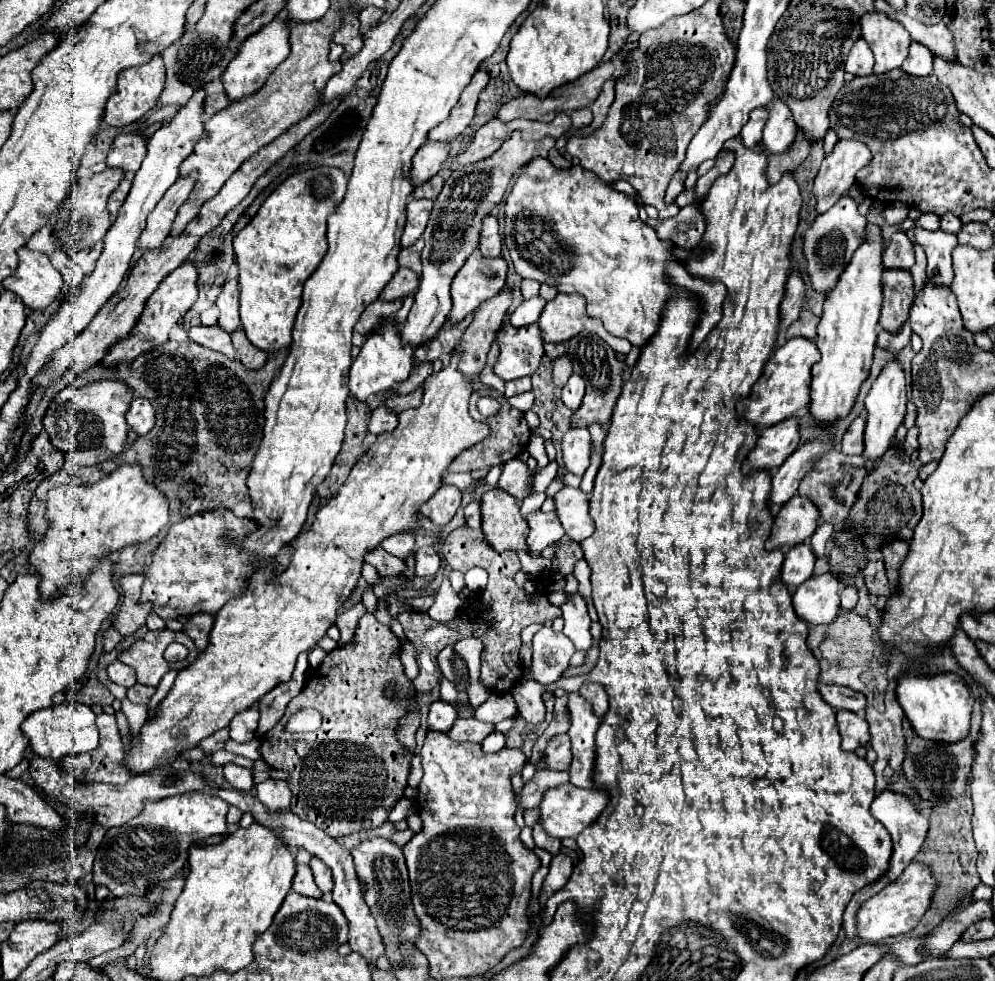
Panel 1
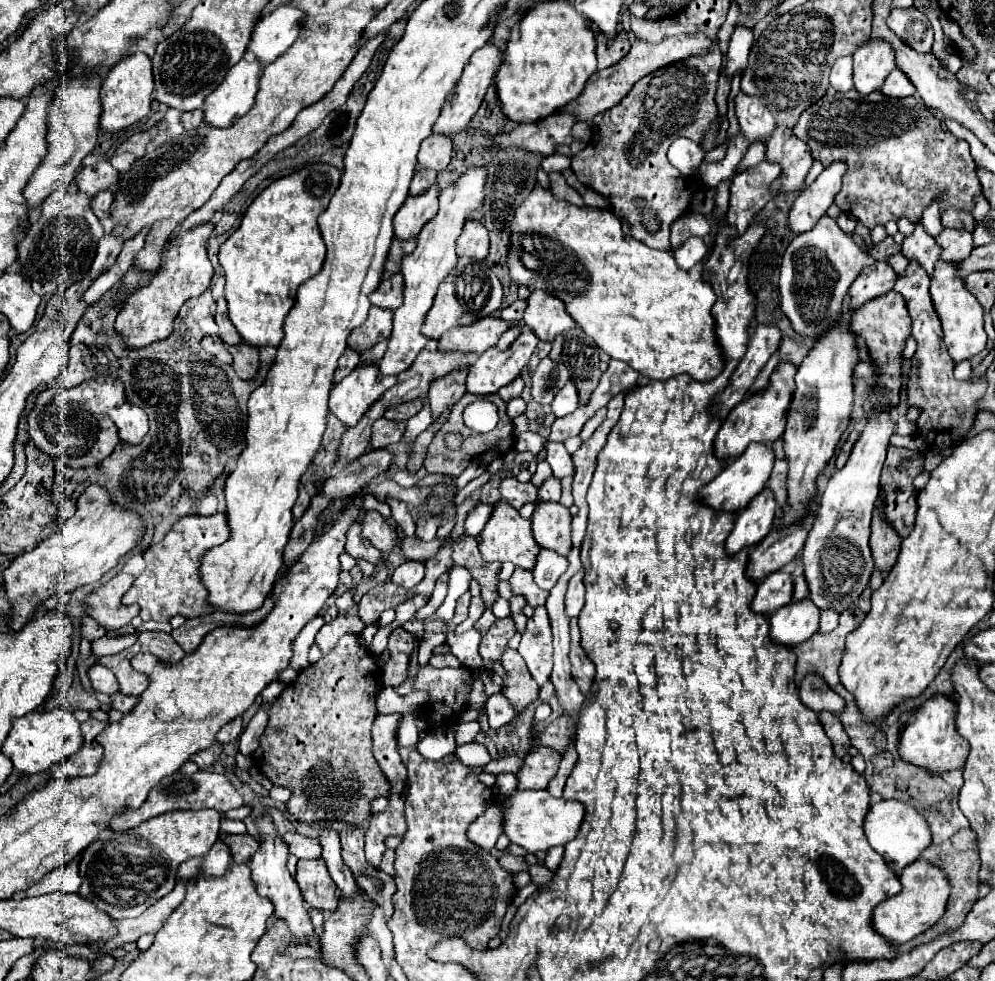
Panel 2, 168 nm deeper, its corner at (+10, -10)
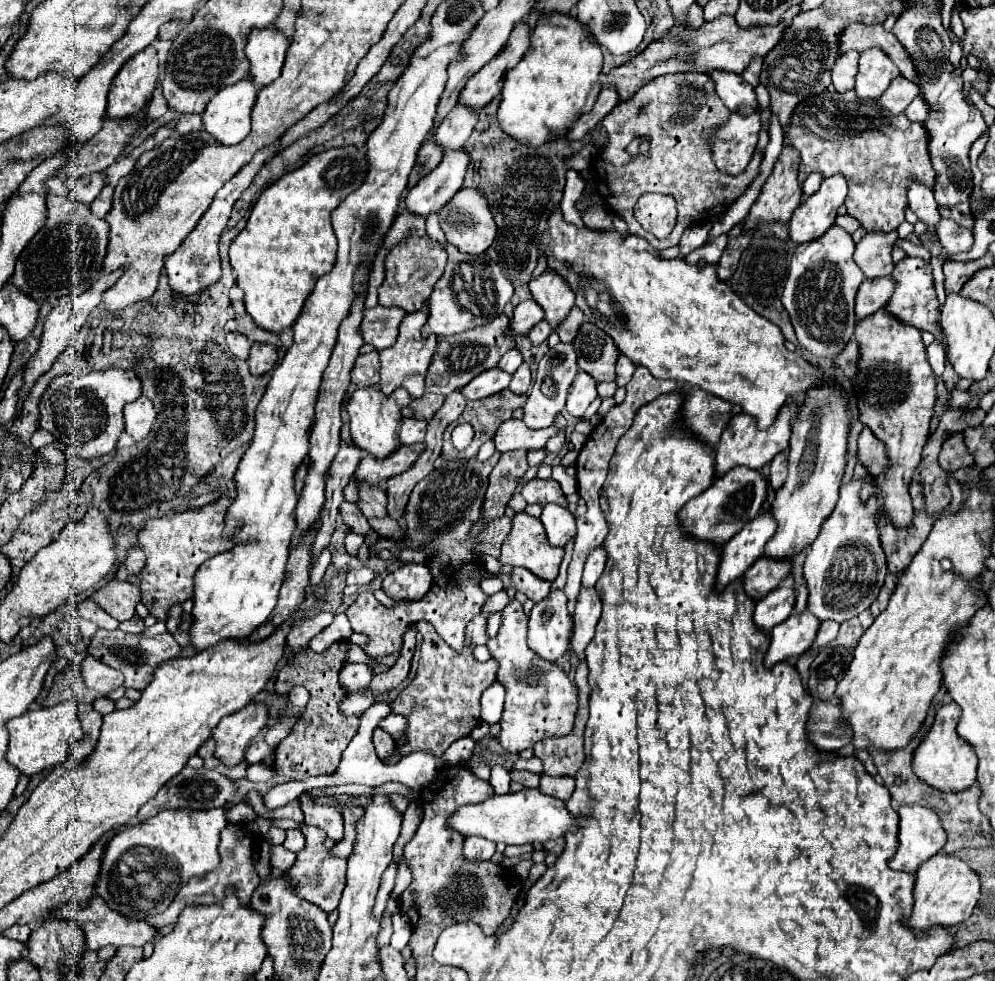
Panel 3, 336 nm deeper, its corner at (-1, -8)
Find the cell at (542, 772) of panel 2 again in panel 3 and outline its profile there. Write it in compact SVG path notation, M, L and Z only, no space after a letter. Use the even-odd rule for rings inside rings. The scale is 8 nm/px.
M511 771L511 791L521 791L525 787L539 787L541 773L531 771Z

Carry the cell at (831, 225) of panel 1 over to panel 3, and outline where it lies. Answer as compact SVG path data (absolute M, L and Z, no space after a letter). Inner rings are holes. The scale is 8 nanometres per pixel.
M839 225L829 227L821 237L801 243L795 249L789 279L783 291L783 307L787 309L791 323L795 327L801 347L813 355L835 357L839 355L855 329L855 295L865 275L853 261L855 243L851 235Z

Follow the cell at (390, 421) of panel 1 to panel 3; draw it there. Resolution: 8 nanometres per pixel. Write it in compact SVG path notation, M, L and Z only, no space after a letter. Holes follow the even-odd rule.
M403 417L401 419L401 427L399 427L399 441L403 445L411 445L411 443L423 441L423 437L425 437L425 425L427 425L427 421Z

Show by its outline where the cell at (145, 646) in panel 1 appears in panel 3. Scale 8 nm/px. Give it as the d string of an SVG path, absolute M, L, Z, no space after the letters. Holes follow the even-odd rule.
M99 629L89 647L87 647L87 653L93 655L95 659L103 661L105 665L121 671L125 675L125 689L133 687L133 689L139 689L143 691L147 687L147 683L151 681L151 675L153 675L153 669L157 663L161 663L163 659L171 659L171 657L179 657L181 655L181 647L179 643L175 641L175 637L167 631L163 635L157 635L157 637L151 637L151 639L145 639L141 635L129 635L129 633L123 633L121 629L115 629L115 631L107 631L107 629Z

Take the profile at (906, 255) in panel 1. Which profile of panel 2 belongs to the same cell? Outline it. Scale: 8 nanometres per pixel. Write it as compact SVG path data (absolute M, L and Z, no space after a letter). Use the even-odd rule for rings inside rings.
M880 259L874 265L864 267L848 291L850 311L856 311L858 307L862 307L862 303L870 299L886 295L894 287L894 283L896 283L896 273L886 259Z

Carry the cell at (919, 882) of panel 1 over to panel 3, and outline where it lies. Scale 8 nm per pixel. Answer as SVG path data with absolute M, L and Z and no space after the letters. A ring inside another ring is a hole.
M937 853L937 857L925 861L925 865L921 865L921 869L917 869L915 873L915 905L903 925L917 931L925 931L935 925L953 927L971 915L973 907L977 905L977 899L979 879L973 869L969 869L969 865L955 855Z

